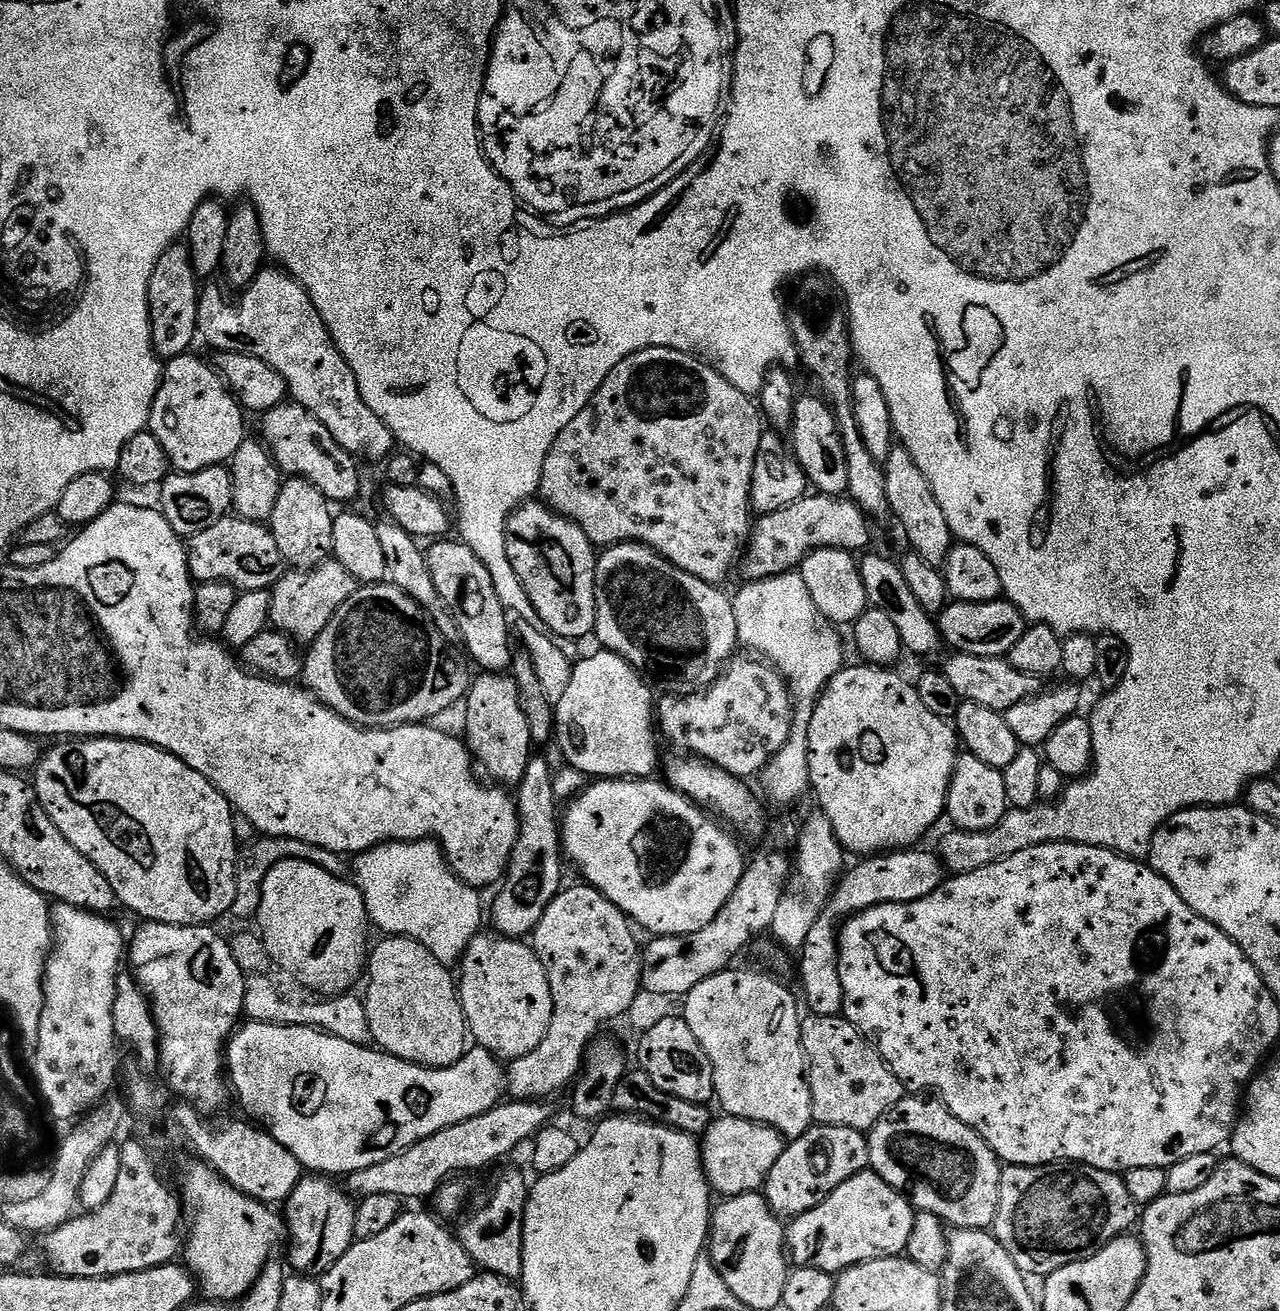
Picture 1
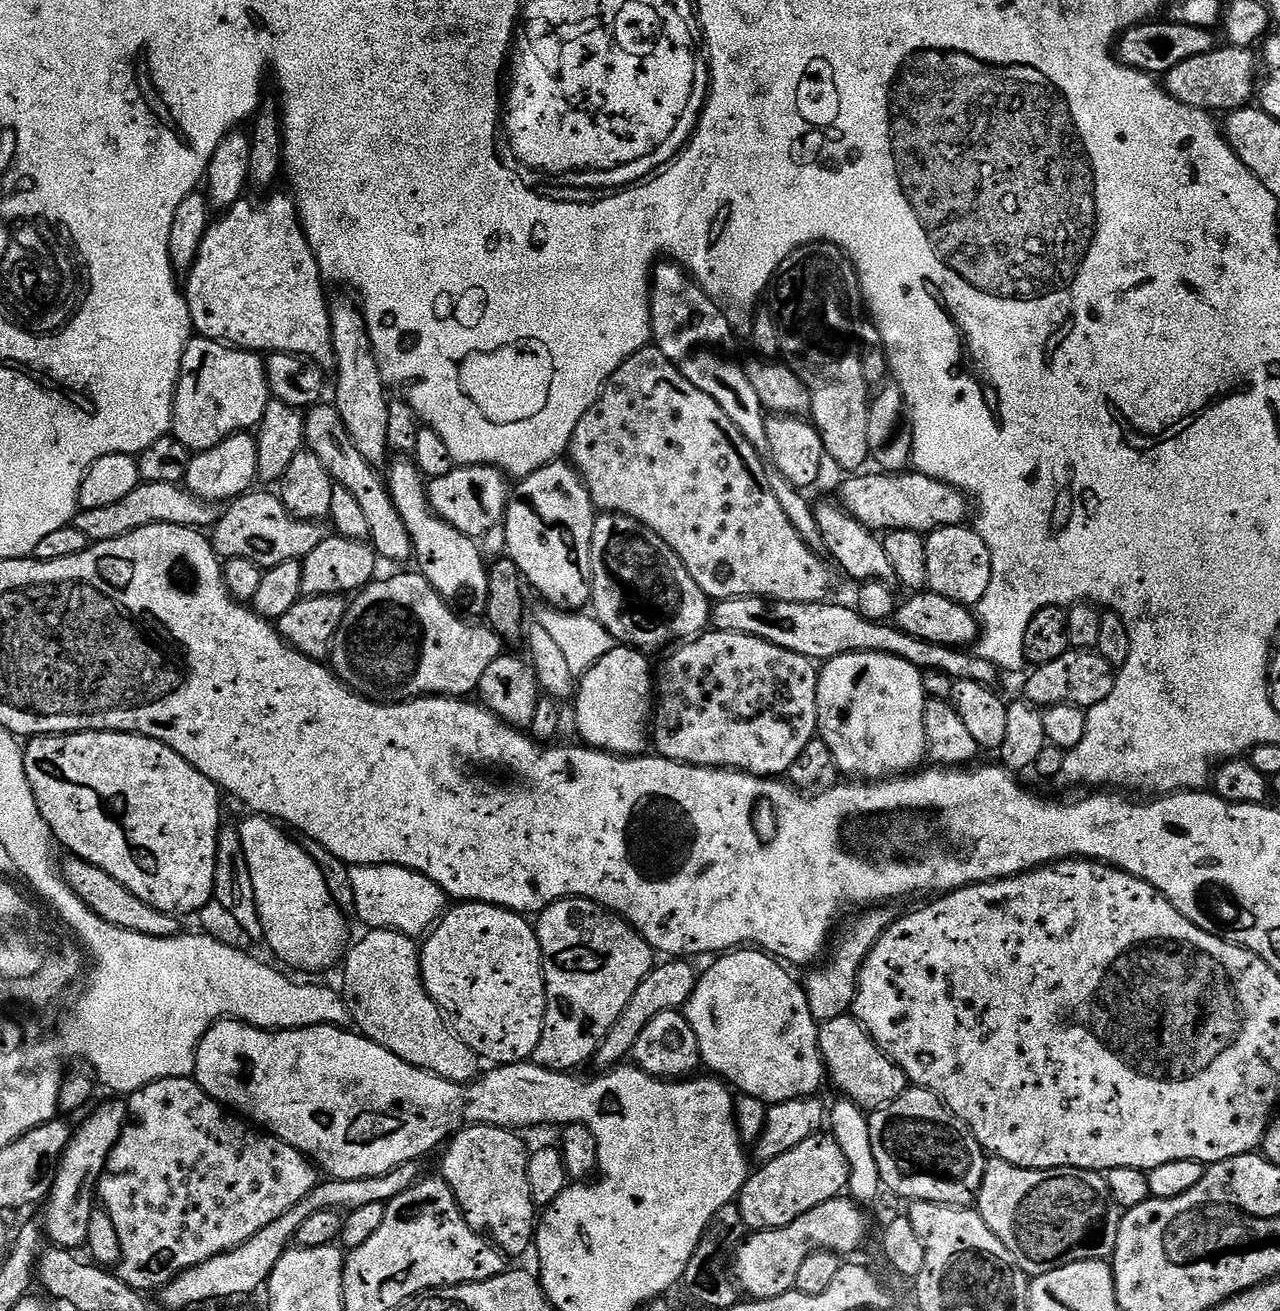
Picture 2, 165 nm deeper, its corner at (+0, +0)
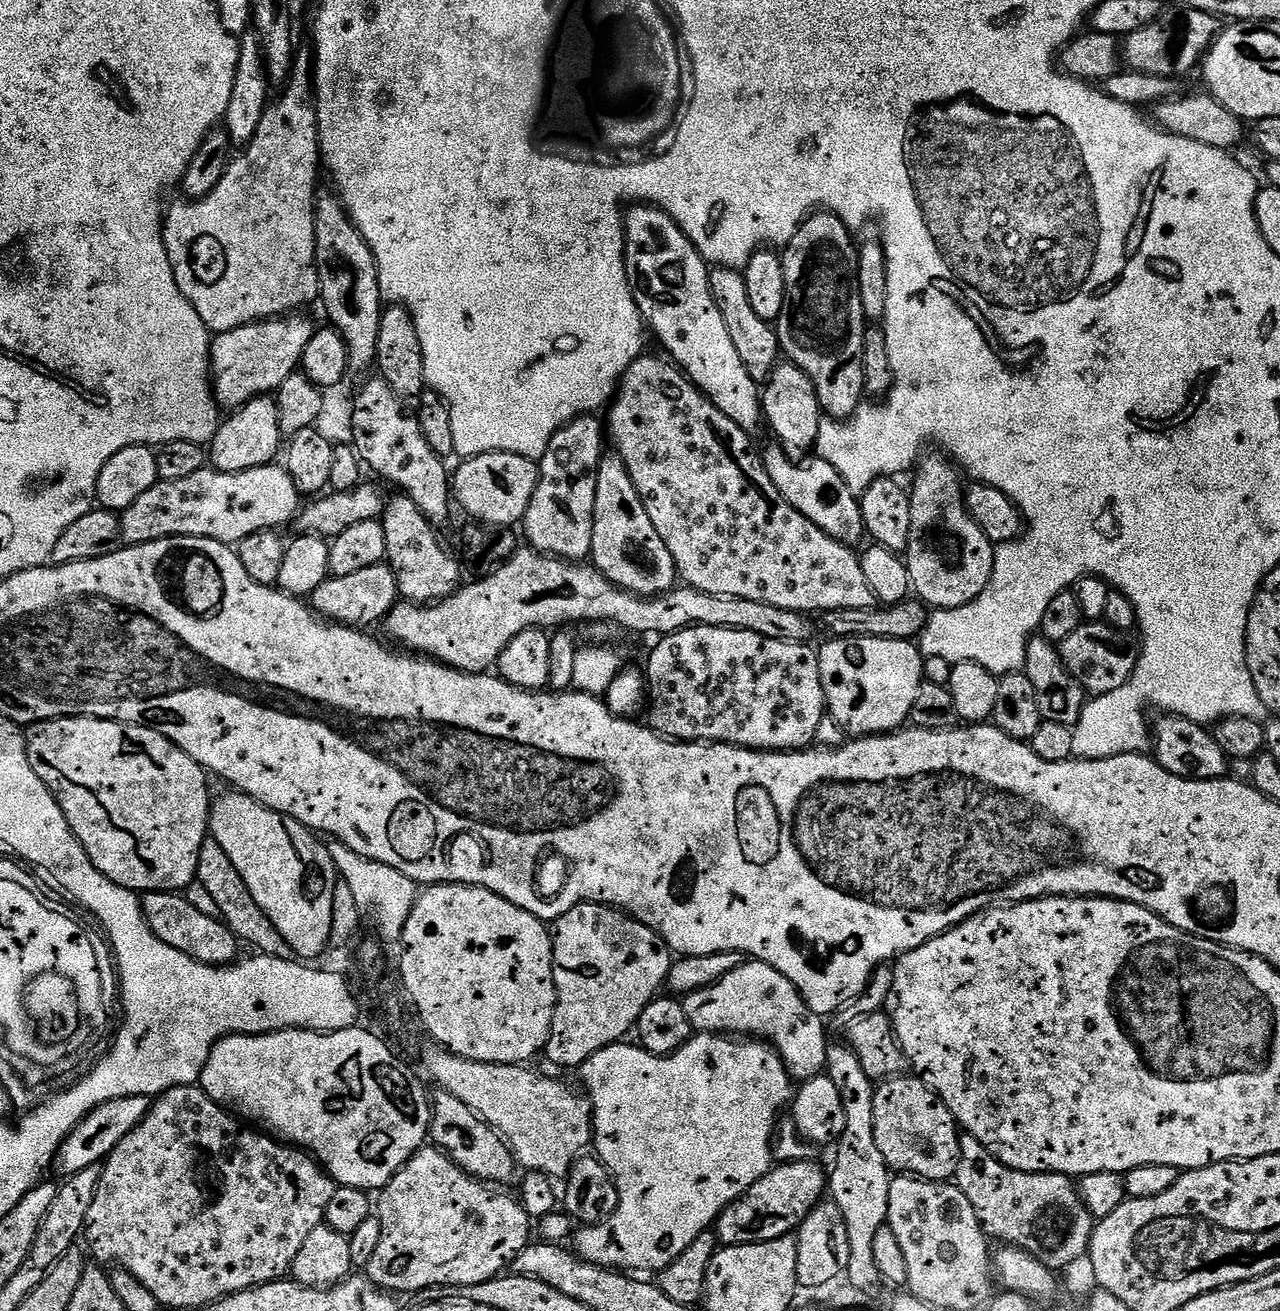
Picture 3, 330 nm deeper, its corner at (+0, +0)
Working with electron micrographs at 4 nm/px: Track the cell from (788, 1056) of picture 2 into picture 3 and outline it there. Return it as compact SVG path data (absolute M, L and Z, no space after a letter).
M749 959L716 984L683 997L682 1003L693 1033L747 1034L759 1038L776 1049L796 1082L825 1075L830 1043L825 1017L814 1014L790 978L778 974L774 966Z

